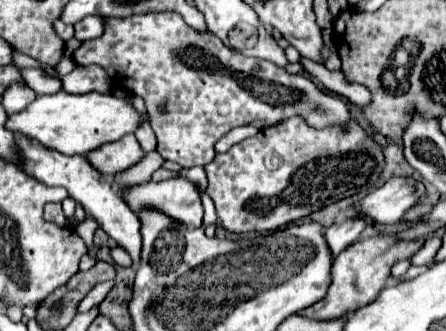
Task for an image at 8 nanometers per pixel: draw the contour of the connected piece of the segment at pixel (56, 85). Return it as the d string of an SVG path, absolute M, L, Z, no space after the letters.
M27 68L21 72L23 72L23 80L27 80L27 86L37 94L55 94L63 88L61 80L55 76L49 76L43 68L35 68L35 70Z

